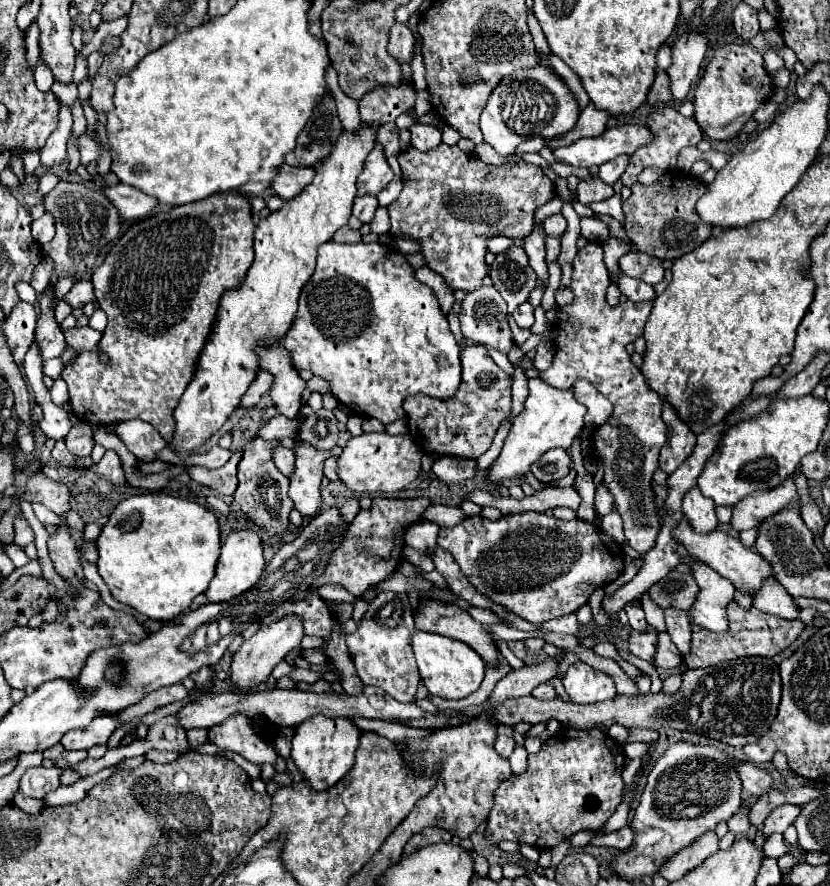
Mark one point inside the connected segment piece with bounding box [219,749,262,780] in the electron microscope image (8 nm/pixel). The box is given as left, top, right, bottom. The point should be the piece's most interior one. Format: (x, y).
(254, 771)

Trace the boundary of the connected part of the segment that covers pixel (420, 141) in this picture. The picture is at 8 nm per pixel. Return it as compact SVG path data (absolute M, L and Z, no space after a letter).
M415 123L409 127L409 133L411 133L411 145L419 151L431 151L441 145L441 131L433 125Z

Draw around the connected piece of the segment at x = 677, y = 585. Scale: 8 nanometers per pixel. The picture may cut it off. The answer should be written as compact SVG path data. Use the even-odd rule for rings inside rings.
M673 571L671 575L663 577L659 583L655 583L649 589L649 595L659 603L659 607L677 607L683 611L689 611L695 603L695 597L699 593L699 585L691 575L683 575Z

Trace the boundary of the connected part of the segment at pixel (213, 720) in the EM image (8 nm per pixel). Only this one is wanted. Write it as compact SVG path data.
M363 687L363 693L359 695L347 695L347 693L313 693L313 691L299 691L299 689L267 689L261 693L255 691L219 691L219 693L207 693L201 699L185 705L179 711L181 725L185 729L191 727L203 727L209 729L213 725L219 725L227 721L231 715L245 715L245 717L255 717L255 715L265 715L273 725L279 727L293 727L299 725L303 719L313 717L313 715L327 715L327 717L365 717L365 719L383 719L383 721L393 721L401 723L407 727L429 727L429 729L443 729L443 727L455 727L461 725L485 711L485 703L481 705L471 705L463 711L437 711L437 713L427 713L415 703L399 703L391 699L383 689L379 687Z

